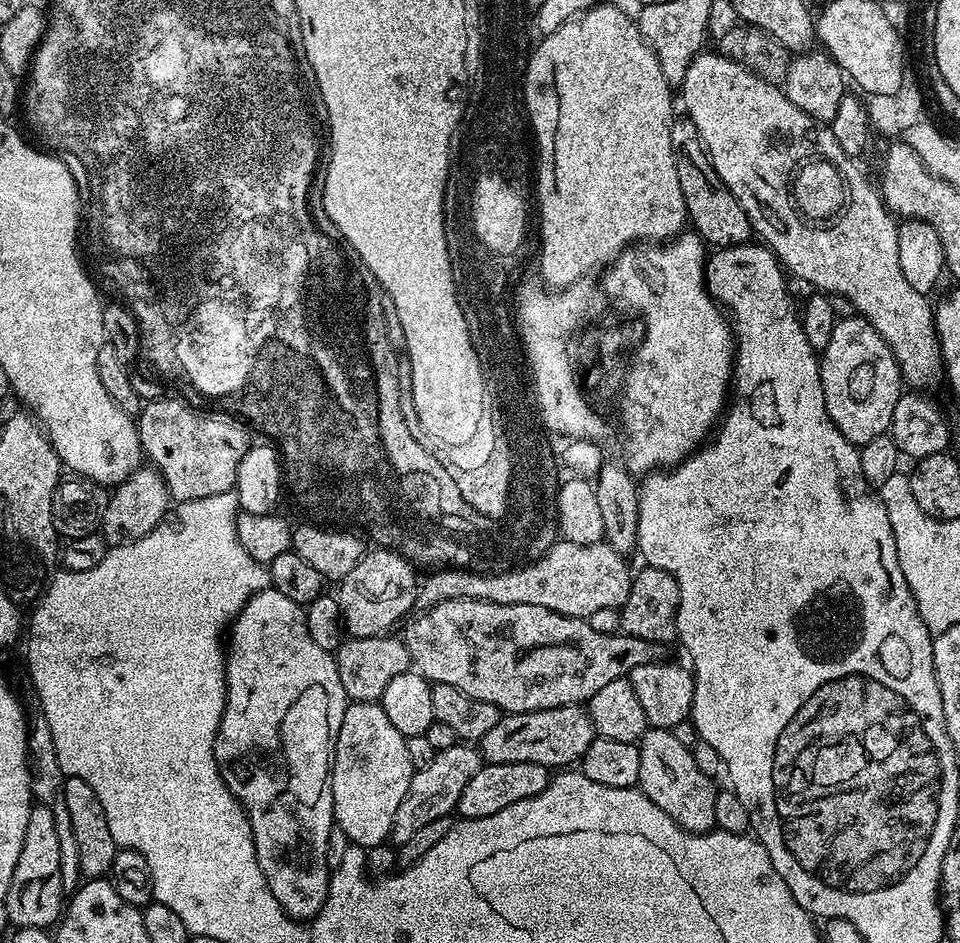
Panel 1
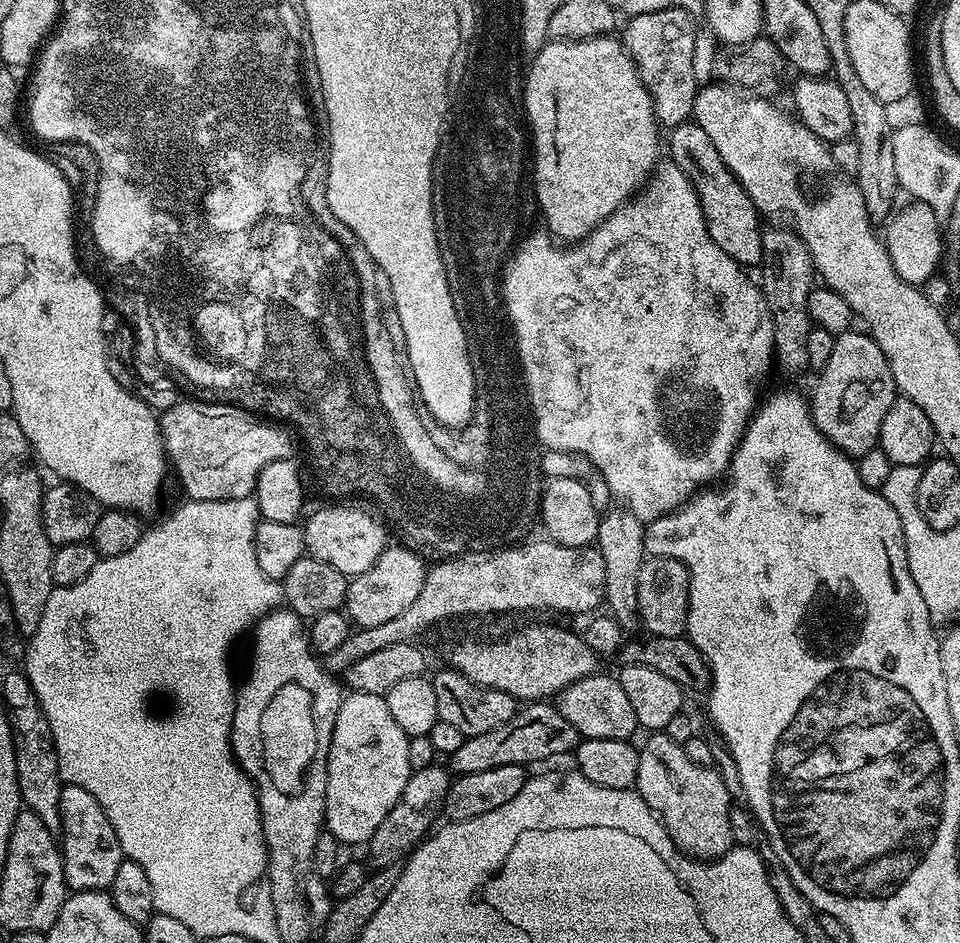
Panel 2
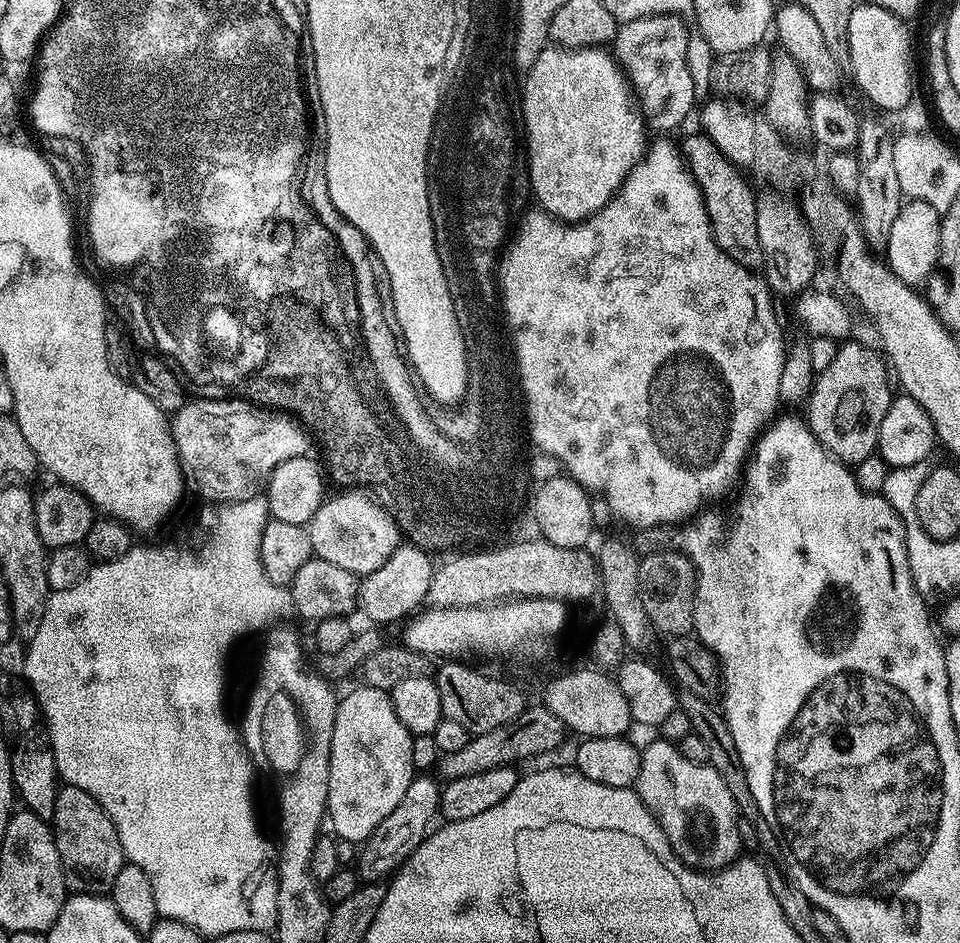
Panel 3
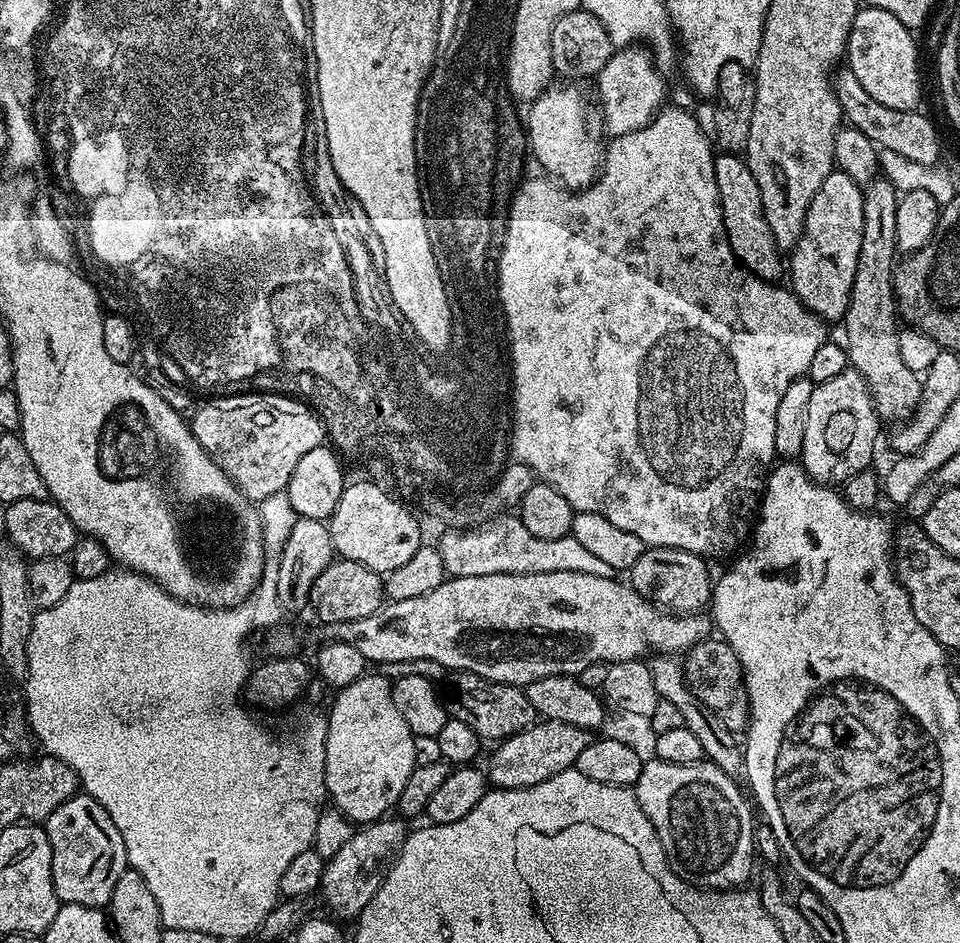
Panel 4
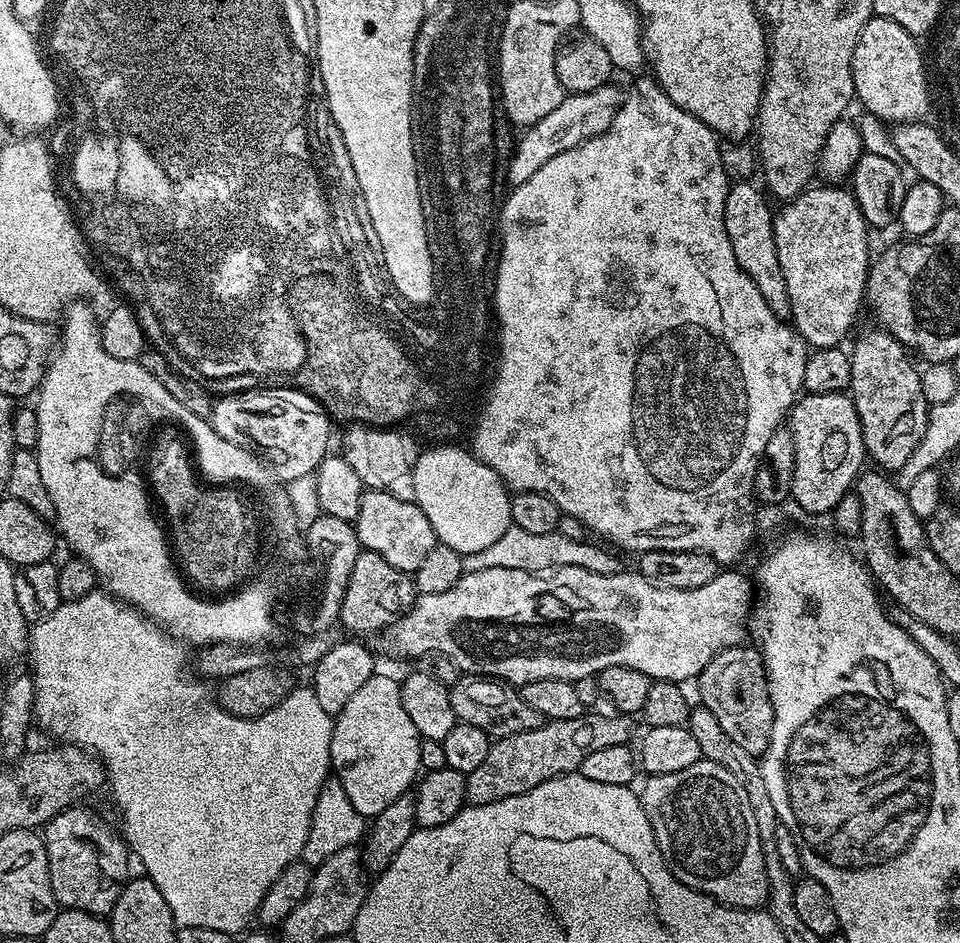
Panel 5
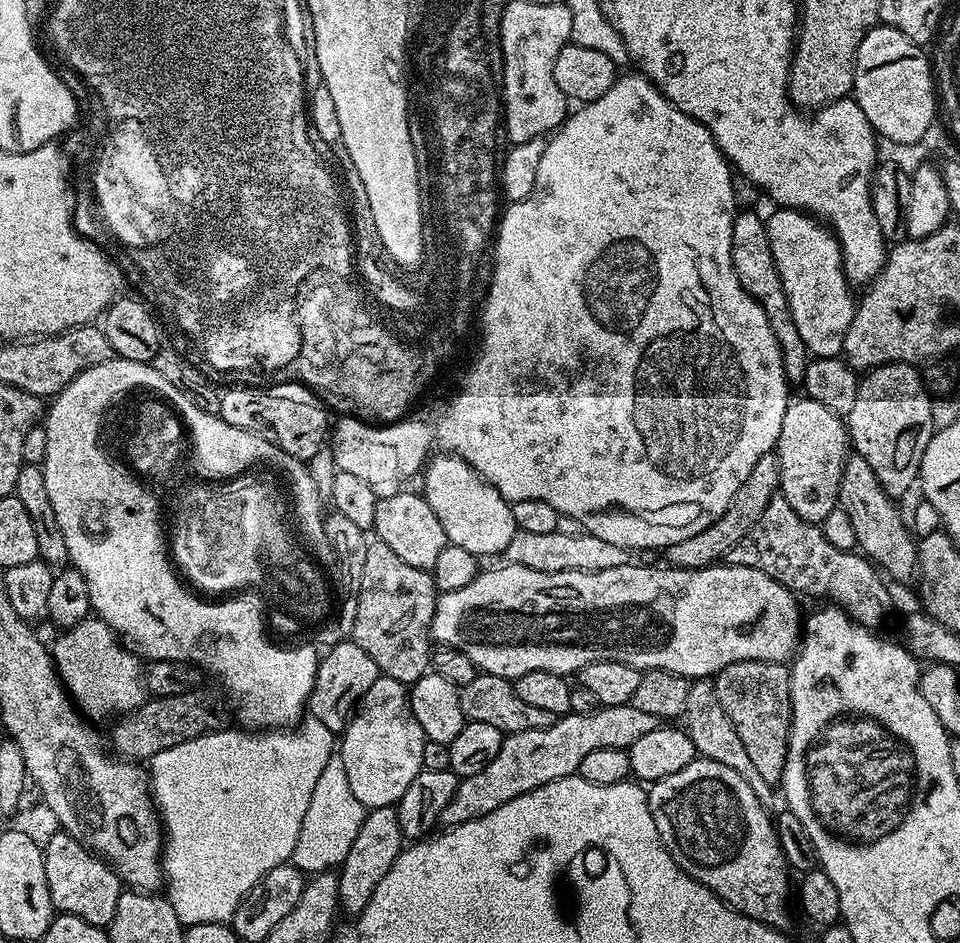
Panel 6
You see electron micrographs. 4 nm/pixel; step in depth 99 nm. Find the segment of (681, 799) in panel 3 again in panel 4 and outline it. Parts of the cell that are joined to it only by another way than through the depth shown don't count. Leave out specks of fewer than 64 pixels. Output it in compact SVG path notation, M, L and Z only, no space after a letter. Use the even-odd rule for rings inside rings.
M648 758L644 760L644 769L642 770L642 774L638 778L638 782L634 785L634 791L636 793L636 797L638 798L638 806L642 806L642 810L646 814L646 818L650 818L650 826L654 826L654 830L658 834L658 842L662 842L662 850L665 852L665 854L668 855L668 864L671 866L673 870L677 874L685 880L686 883L688 884L694 884L696 885L697 888L710 888L713 890L728 890L731 889L733 886L744 886L747 885L749 882L747 881L748 879L751 878L753 879L754 876L754 870L752 874L752 855L755 854L756 852L756 840L754 837L752 837L752 812L754 816L754 808L753 805L750 803L749 797L747 795L744 796L742 793L740 793L740 788L735 779L733 777L727 776L725 772L723 772L717 764L713 764L711 762L701 762L699 764L671 764L670 762L666 762L665 760L657 760L655 758Z

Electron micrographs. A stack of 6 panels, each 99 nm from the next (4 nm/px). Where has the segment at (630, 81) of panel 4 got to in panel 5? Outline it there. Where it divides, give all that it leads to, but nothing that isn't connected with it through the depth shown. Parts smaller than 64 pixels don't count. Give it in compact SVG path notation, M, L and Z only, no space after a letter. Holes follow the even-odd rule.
M609 82L593 92L574 92L565 95L564 101L554 106L554 110L546 114L546 118L527 125L521 131L524 132L521 136L519 133L512 149L512 156L508 159L507 183L512 188L522 186L522 182L534 178L534 173L542 170L542 166L546 166L550 158L566 151L567 148L577 148L589 136L605 132L612 124L622 99L622 92L619 92L614 85L615 83Z

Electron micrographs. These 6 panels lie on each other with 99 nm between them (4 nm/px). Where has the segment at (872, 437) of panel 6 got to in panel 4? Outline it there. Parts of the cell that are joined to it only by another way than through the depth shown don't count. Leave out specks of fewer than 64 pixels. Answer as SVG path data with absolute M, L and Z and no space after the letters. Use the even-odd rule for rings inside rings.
M877 178L872 181L863 189L864 205L862 206L862 246L860 247L860 253L858 254L858 270L854 274L854 286L852 287L852 293L850 294L850 302L848 303L848 309L844 312L844 318L842 321L842 327L844 327L844 337L842 337L842 343L845 348L848 349L848 363L855 372L862 374L862 378L868 383L868 389L870 390L870 398L874 402L874 410L881 421L888 422L888 420L896 420L895 422L903 422L912 415L912 411L918 406L918 398L920 397L920 385L922 383L921 377L916 376L916 372L910 365L904 361L904 352L900 349L900 332L896 329L898 325L898 313L896 311L896 295L892 289L892 273L896 271L896 265L898 263L898 249L896 247L896 239L898 238L898 193L896 187L893 186L888 180L883 178Z

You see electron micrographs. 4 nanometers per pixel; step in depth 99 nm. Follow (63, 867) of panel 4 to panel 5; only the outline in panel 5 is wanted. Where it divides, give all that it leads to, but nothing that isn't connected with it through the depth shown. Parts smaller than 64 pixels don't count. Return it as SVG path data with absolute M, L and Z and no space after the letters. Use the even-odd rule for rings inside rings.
M80 807L65 809L42 828L50 886L61 909L73 908L104 918L111 913L114 902L118 902L118 894L122 894L130 879L130 849L121 833L117 829L115 832L98 813Z

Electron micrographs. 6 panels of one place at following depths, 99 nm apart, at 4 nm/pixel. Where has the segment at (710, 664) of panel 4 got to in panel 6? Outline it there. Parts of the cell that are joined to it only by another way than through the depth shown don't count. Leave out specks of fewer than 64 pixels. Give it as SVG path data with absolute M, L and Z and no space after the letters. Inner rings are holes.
M743 660L726 666L714 677L714 691L718 694L720 707L737 731L755 769L773 786L779 785L780 775L786 766L788 735L792 725L789 675L789 669L783 663Z

